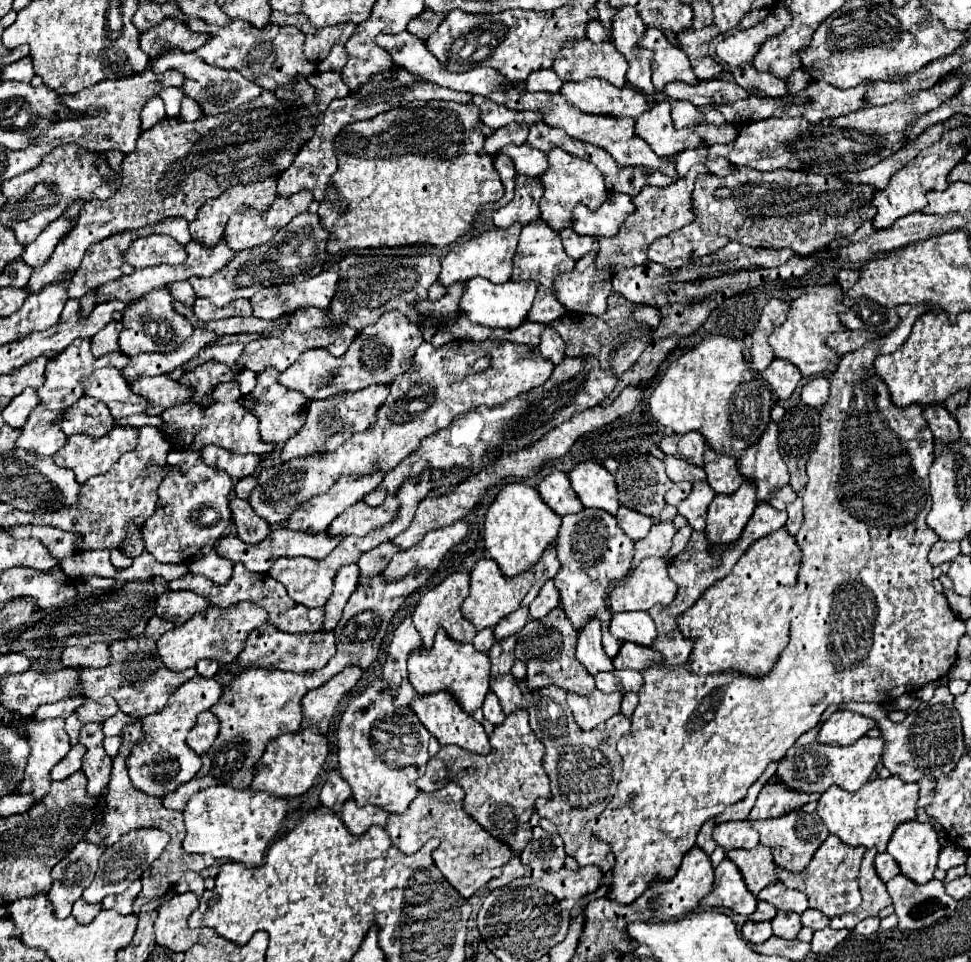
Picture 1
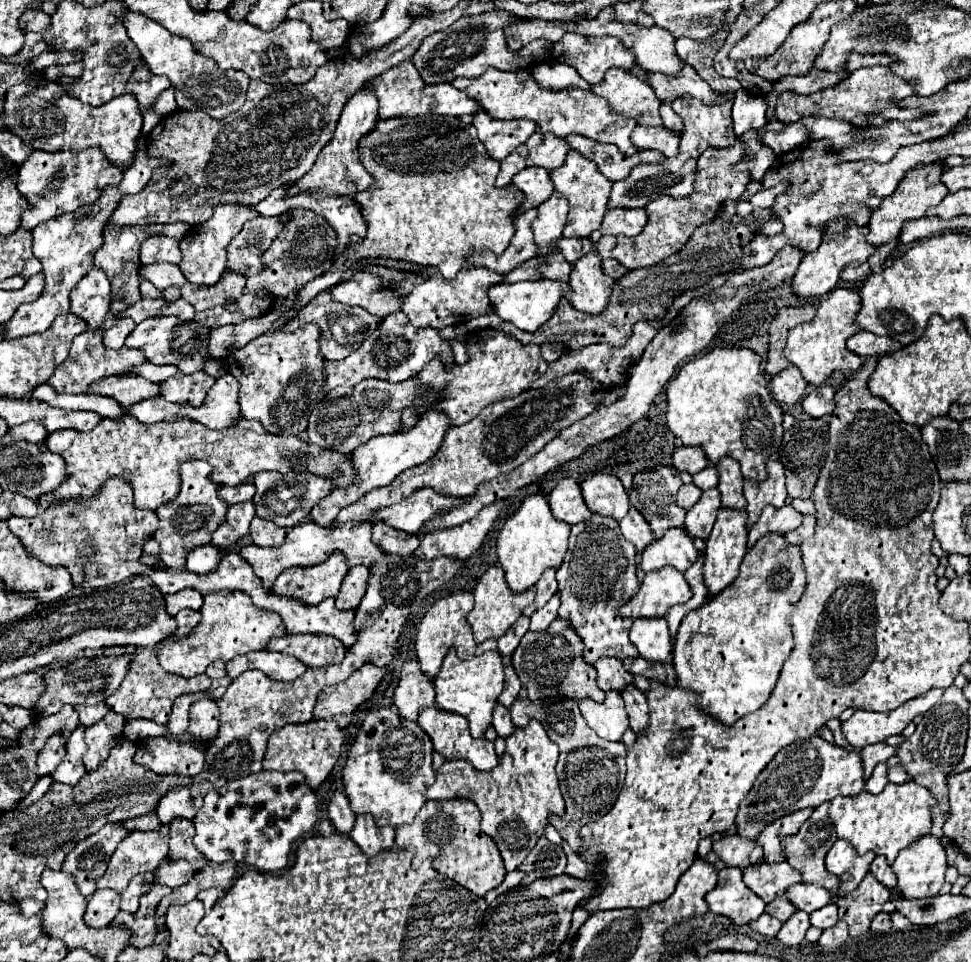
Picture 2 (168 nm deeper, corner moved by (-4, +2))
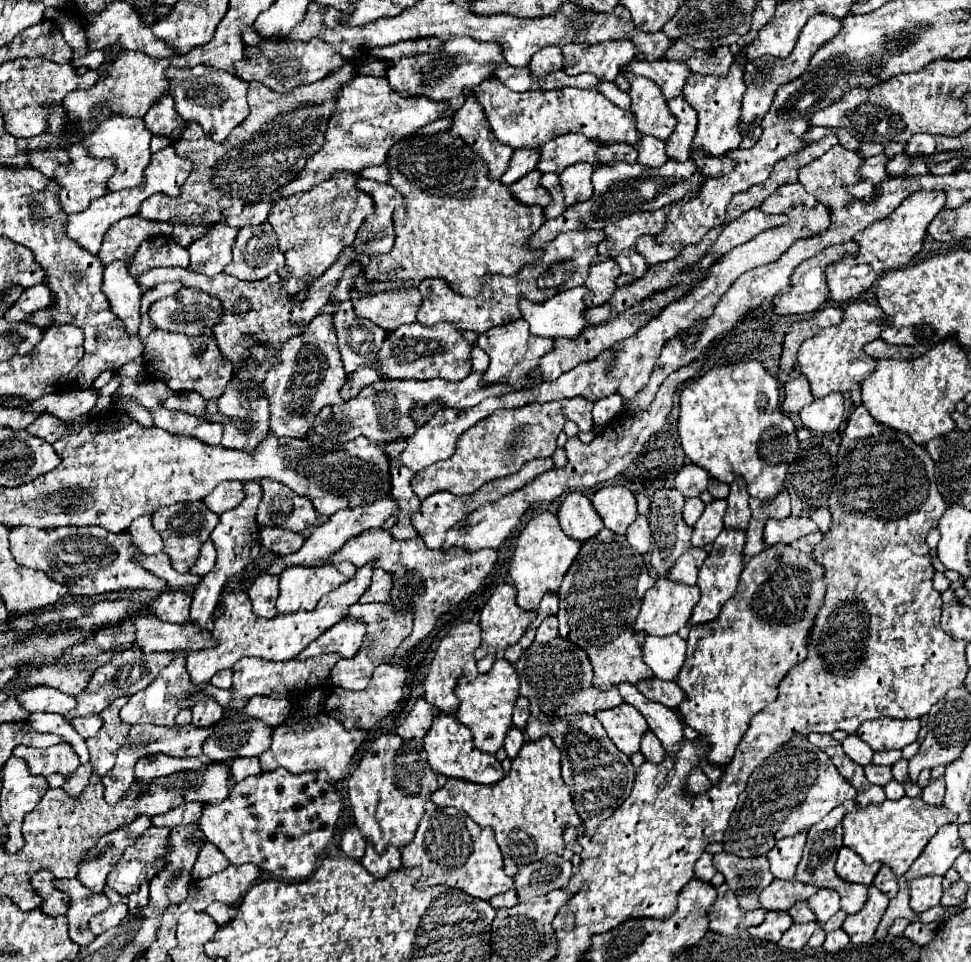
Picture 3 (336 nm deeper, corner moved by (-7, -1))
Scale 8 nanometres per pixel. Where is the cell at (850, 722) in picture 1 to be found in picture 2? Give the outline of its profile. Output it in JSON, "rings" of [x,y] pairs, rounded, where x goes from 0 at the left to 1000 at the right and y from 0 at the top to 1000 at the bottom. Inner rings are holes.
{"rings":[[[960,715],[917,740],[882,738],[871,751],[867,751],[867,763],[880,778],[890,778],[908,771],[915,765],[929,763],[931,755],[941,748],[943,742],[952,742],[970,726],[970,719],[970,715]]]}

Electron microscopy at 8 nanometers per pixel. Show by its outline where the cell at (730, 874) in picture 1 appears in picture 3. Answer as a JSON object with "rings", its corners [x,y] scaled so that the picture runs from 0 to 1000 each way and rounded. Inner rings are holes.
{"rings":[[[738,922],[738,937],[730,949],[730,968],[753,974],[771,964],[782,962],[788,955],[788,945],[782,947],[765,947],[759,939],[759,932],[751,926],[751,922]]]}

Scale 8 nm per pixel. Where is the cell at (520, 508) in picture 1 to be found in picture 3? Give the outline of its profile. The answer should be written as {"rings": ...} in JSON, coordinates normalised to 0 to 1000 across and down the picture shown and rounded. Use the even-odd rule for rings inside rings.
{"rings":[[[565,531],[553,533],[551,540],[547,540],[545,546],[537,552],[524,589],[524,600],[532,612],[532,629],[539,635],[553,635],[559,619],[574,616],[584,591],[590,587],[590,581],[596,577],[596,571],[598,567],[594,567],[592,560],[586,560],[578,552],[574,537],[570,533]]]}

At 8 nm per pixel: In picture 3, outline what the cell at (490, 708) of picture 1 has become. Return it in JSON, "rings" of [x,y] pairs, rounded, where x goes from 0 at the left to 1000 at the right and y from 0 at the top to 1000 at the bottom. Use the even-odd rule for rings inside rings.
{"rings":[[[528,756],[524,760],[522,768],[520,768],[520,781],[522,781],[522,785],[524,785],[526,791],[532,787],[532,783],[535,783],[535,779],[537,779],[539,772],[541,772],[541,764],[532,756]]]}

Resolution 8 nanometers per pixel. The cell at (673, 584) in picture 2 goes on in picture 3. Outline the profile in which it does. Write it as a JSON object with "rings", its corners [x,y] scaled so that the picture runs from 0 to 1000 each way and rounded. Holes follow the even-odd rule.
{"rings":[[[677,602],[670,610],[654,646],[654,656],[666,660],[693,660],[708,650],[716,627],[720,625],[720,610],[705,610],[691,602]]]}

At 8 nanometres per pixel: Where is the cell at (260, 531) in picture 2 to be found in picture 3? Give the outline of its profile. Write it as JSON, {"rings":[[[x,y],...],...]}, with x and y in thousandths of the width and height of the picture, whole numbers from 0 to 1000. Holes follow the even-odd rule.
{"rings":[[[271,548],[267,550],[267,556],[269,556],[269,567],[283,577],[304,575],[310,571],[314,562],[312,556],[296,552],[296,550],[287,550],[287,548]]]}

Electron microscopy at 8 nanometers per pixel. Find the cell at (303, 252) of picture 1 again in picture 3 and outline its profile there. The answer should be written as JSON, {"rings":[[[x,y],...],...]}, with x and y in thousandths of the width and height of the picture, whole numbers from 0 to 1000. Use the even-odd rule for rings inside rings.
{"rings":[[[343,182],[343,186],[326,192],[318,203],[281,211],[275,230],[287,244],[287,259],[294,265],[294,278],[287,282],[289,288],[324,290],[333,286],[347,265],[364,253],[370,234],[380,221],[384,221],[384,209],[380,203],[366,196],[368,186],[368,182]]]}

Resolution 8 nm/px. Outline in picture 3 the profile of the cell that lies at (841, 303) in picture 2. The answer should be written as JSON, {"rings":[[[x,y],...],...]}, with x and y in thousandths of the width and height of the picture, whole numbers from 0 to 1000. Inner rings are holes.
{"rings":[[[881,313],[874,315],[870,319],[870,332],[868,336],[864,336],[862,340],[854,340],[846,346],[841,346],[839,350],[831,352],[821,369],[821,375],[825,379],[827,390],[833,394],[835,398],[835,409],[839,415],[846,415],[850,411],[854,411],[856,406],[876,406],[876,402],[881,398],[887,398],[891,392],[895,392],[901,381],[903,375],[899,371],[895,371],[889,361],[897,354],[901,354],[903,350],[907,350],[907,338],[905,332],[909,332],[909,323],[905,317],[895,317],[891,313]]]}

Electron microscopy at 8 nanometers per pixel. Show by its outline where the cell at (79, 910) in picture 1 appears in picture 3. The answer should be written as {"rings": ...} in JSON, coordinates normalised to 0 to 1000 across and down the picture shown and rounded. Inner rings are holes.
{"rings":[[[129,939],[112,941],[106,949],[98,951],[98,953],[94,955],[92,964],[94,964],[94,968],[96,968],[98,972],[104,972],[106,968],[110,968],[110,966],[114,966],[114,964],[123,962],[123,959],[125,959],[125,955],[127,955],[129,951],[131,951],[131,943],[129,943]]]}

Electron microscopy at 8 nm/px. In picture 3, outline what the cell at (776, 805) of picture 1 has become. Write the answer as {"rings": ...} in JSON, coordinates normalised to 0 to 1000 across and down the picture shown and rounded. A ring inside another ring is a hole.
{"rings":[[[829,864],[825,868],[817,868],[813,872],[804,872],[790,889],[794,897],[794,905],[800,914],[817,914],[821,897],[825,893],[829,878]]]}

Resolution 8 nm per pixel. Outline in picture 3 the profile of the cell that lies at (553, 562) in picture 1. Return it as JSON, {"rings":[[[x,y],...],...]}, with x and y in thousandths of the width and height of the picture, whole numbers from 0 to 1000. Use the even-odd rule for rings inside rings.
{"rings":[[[561,619],[561,623],[557,625],[557,631],[553,635],[553,646],[549,648],[549,652],[555,652],[557,646],[572,639],[574,633],[576,633],[576,621],[574,619]]]}

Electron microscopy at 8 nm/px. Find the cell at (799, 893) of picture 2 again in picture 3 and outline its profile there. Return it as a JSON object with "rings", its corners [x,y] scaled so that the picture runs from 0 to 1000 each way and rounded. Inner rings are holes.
{"rings":[[[843,924],[835,935],[833,935],[833,943],[837,943],[843,962],[848,962],[854,953],[858,953],[866,941],[864,941],[864,928],[858,924]]]}

